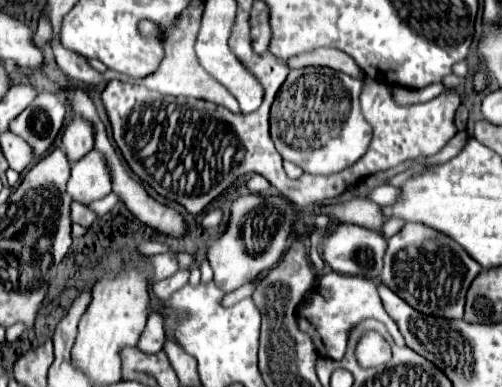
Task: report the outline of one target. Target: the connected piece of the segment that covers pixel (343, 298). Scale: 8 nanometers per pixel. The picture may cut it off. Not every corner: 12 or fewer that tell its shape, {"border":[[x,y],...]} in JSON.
{"border":[[328,272],[297,308],[299,329],[324,358],[340,360],[350,328],[396,322],[374,282]]}

